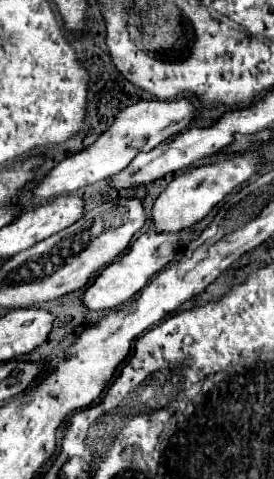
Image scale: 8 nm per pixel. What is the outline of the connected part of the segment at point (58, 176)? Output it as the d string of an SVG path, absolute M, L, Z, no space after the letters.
M175 98L175 100L139 100L127 108L123 108L113 124L85 150L73 154L71 158L65 158L59 162L47 178L35 188L35 194L49 200L61 194L71 194L79 188L85 188L89 184L101 182L111 178L113 174L121 172L139 152L149 152L167 138L175 136L177 132L185 130L189 124L193 124L193 112L195 102L189 98Z

